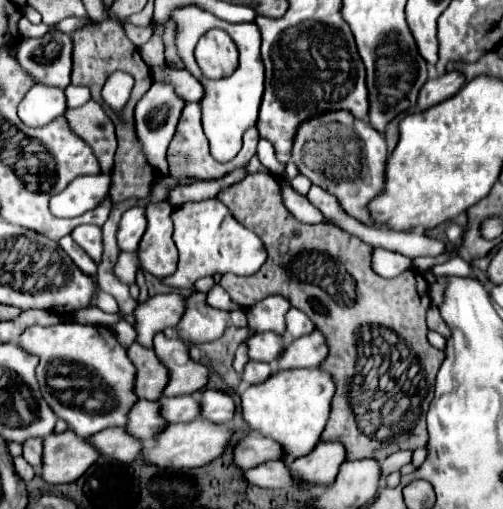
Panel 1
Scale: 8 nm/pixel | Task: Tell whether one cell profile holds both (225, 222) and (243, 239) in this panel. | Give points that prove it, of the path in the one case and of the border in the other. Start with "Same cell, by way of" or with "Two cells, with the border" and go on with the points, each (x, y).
Same cell, by way of (236, 232)

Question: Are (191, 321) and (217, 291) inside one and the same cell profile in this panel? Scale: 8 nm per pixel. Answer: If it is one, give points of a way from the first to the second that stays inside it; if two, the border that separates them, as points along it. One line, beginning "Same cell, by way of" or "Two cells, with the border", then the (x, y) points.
Two cells, with the border (207, 293), (207, 301), (209, 301), (209, 303), (213, 305), (214, 308), (219, 308), (230, 313)

